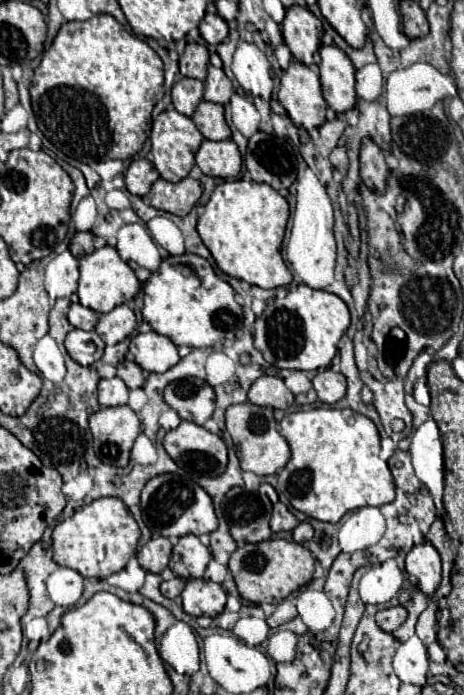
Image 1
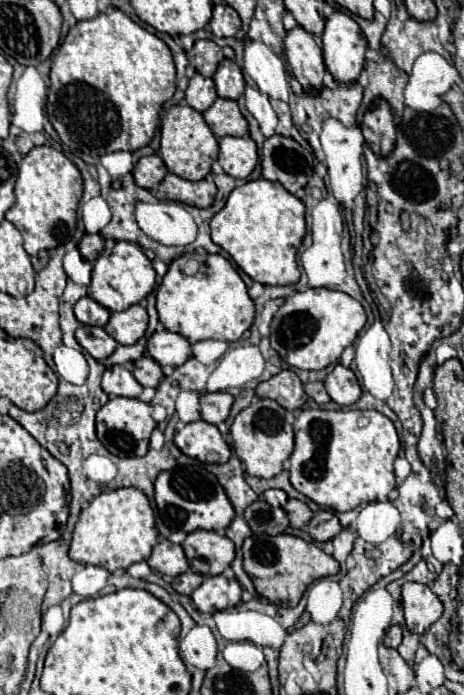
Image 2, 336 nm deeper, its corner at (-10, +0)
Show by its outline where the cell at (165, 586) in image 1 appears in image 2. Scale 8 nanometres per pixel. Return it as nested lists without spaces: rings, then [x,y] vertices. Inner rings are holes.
[[[184,572],[180,576],[174,578],[172,582],[172,588],[178,592],[178,594],[186,594],[190,596],[194,588],[198,588],[198,584],[202,584],[202,574],[196,574],[196,572]]]

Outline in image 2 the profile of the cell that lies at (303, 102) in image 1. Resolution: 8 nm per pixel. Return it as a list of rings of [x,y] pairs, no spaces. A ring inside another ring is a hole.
[[[296,26],[286,34],[286,60],[292,76],[302,84],[306,94],[318,92],[322,88],[322,78],[326,72],[322,50],[314,36],[304,28]]]

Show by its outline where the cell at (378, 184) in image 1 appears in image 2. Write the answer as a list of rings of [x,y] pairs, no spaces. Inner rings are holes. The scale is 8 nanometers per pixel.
[[[384,100],[374,102],[374,106],[364,114],[362,134],[366,144],[376,156],[390,156],[396,144],[396,126],[392,122],[390,106]]]

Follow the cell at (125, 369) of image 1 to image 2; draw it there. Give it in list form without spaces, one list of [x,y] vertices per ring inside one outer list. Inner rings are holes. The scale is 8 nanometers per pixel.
[[[142,356],[140,360],[136,360],[132,374],[142,386],[158,386],[164,376],[160,370],[160,364],[150,356]]]

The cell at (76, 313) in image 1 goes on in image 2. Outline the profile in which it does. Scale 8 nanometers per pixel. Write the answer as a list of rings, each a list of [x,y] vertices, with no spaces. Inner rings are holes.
[[[84,296],[76,302],[74,314],[82,324],[90,324],[90,326],[106,326],[110,318],[110,312],[90,296]]]

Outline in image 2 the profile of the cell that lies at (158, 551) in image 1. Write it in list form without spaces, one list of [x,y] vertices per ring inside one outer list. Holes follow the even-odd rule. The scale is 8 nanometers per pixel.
[[[162,540],[154,546],[152,556],[146,560],[148,566],[160,574],[178,576],[188,570],[188,560],[184,556],[184,550],[180,544],[172,544],[168,540]]]

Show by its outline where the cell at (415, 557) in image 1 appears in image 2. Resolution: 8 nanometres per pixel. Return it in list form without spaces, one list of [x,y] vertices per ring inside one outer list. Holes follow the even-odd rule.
[[[406,582],[402,586],[402,608],[408,630],[418,634],[424,634],[444,610],[440,598],[430,590],[430,586],[420,582]]]

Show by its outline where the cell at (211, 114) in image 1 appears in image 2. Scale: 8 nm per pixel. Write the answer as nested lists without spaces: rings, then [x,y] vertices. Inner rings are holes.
[[[218,98],[206,112],[204,120],[214,132],[216,138],[224,136],[246,136],[248,134],[248,122],[244,120],[236,100]]]

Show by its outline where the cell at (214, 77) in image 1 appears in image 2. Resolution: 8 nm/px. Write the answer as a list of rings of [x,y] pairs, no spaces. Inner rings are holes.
[[[224,58],[218,64],[218,70],[216,70],[216,74],[212,78],[216,82],[218,96],[230,98],[230,100],[238,100],[242,96],[242,92],[244,92],[244,78],[242,78],[242,72],[236,66],[236,62]]]

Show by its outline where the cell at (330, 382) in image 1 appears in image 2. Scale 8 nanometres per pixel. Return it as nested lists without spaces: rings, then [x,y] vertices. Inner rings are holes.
[[[342,364],[334,366],[334,370],[326,376],[324,386],[326,386],[328,396],[340,406],[354,404],[362,394],[362,388],[360,388],[354,372],[350,368],[344,368]]]

